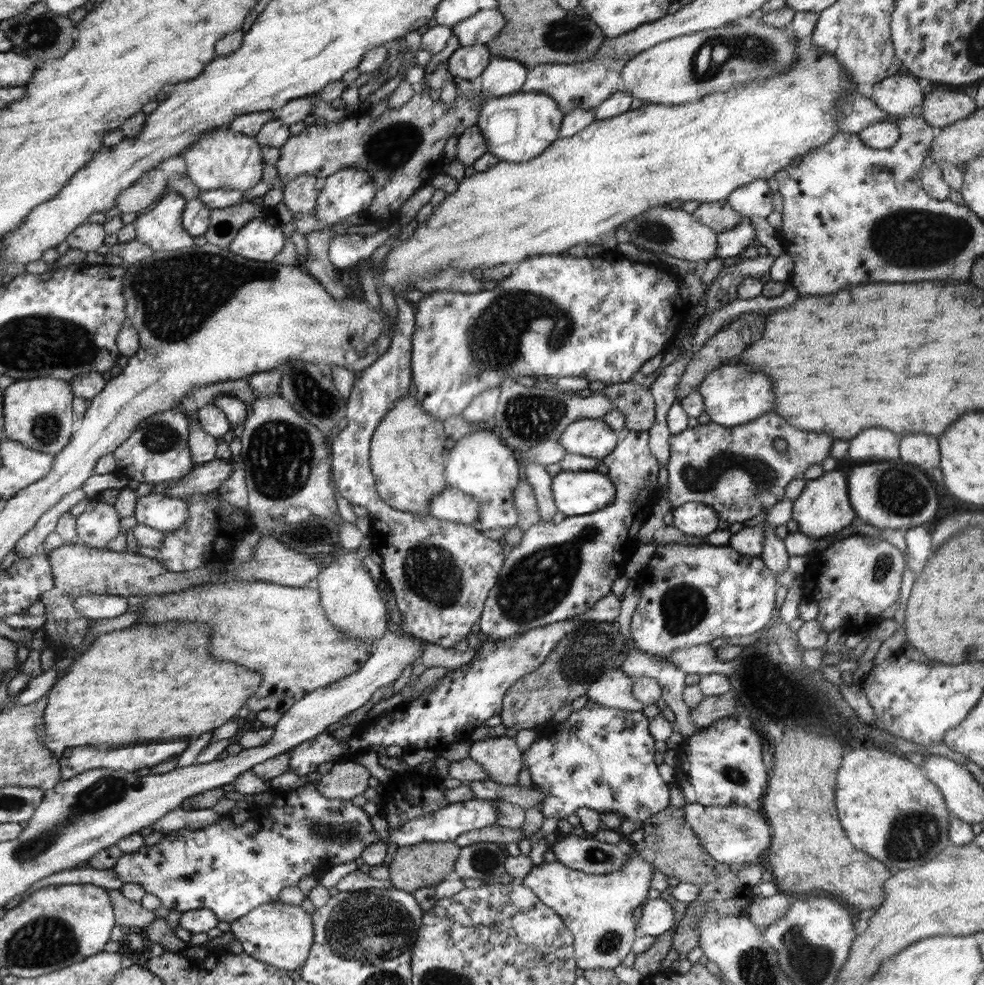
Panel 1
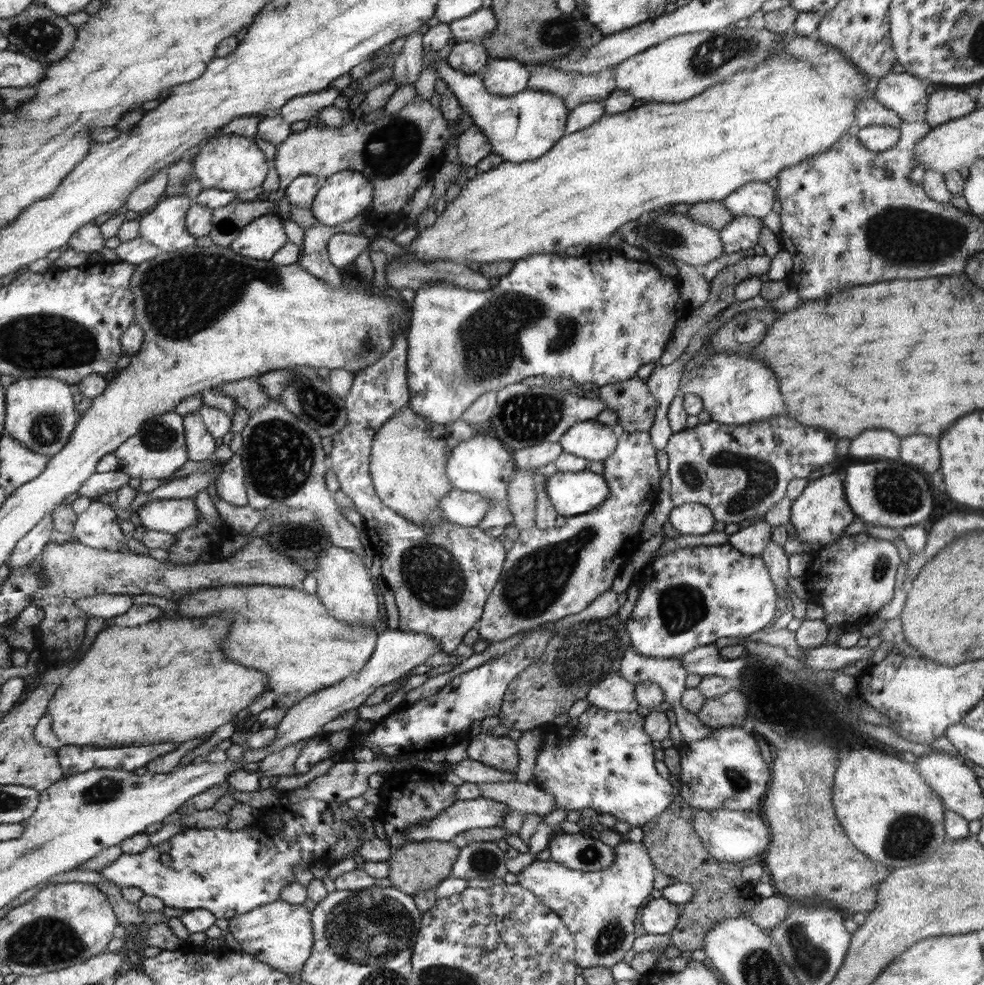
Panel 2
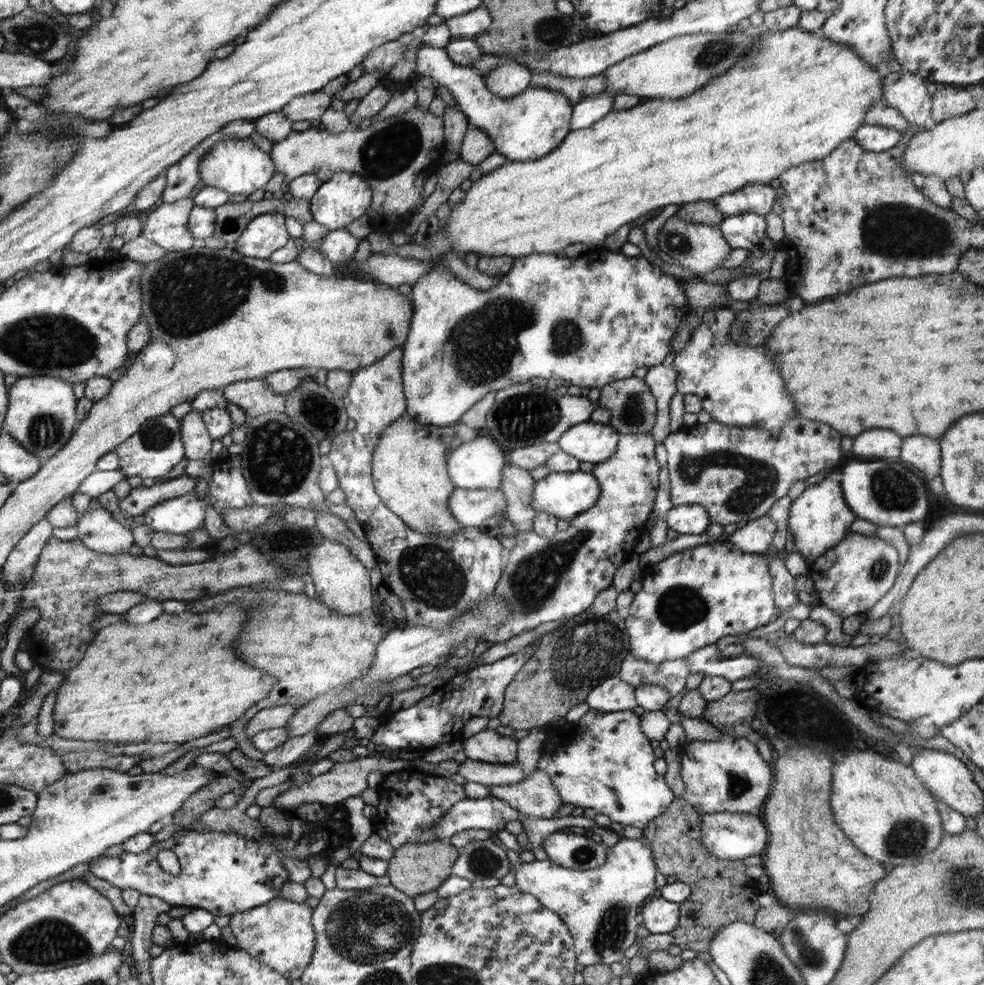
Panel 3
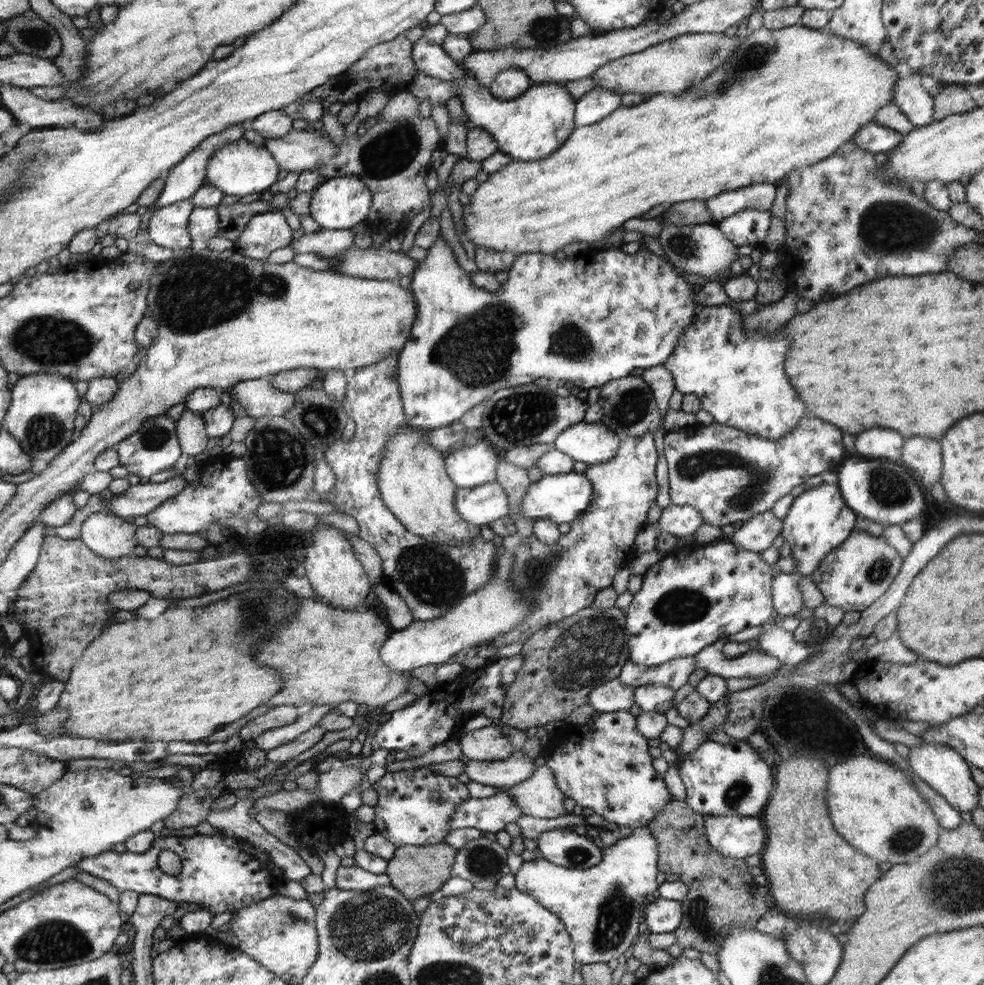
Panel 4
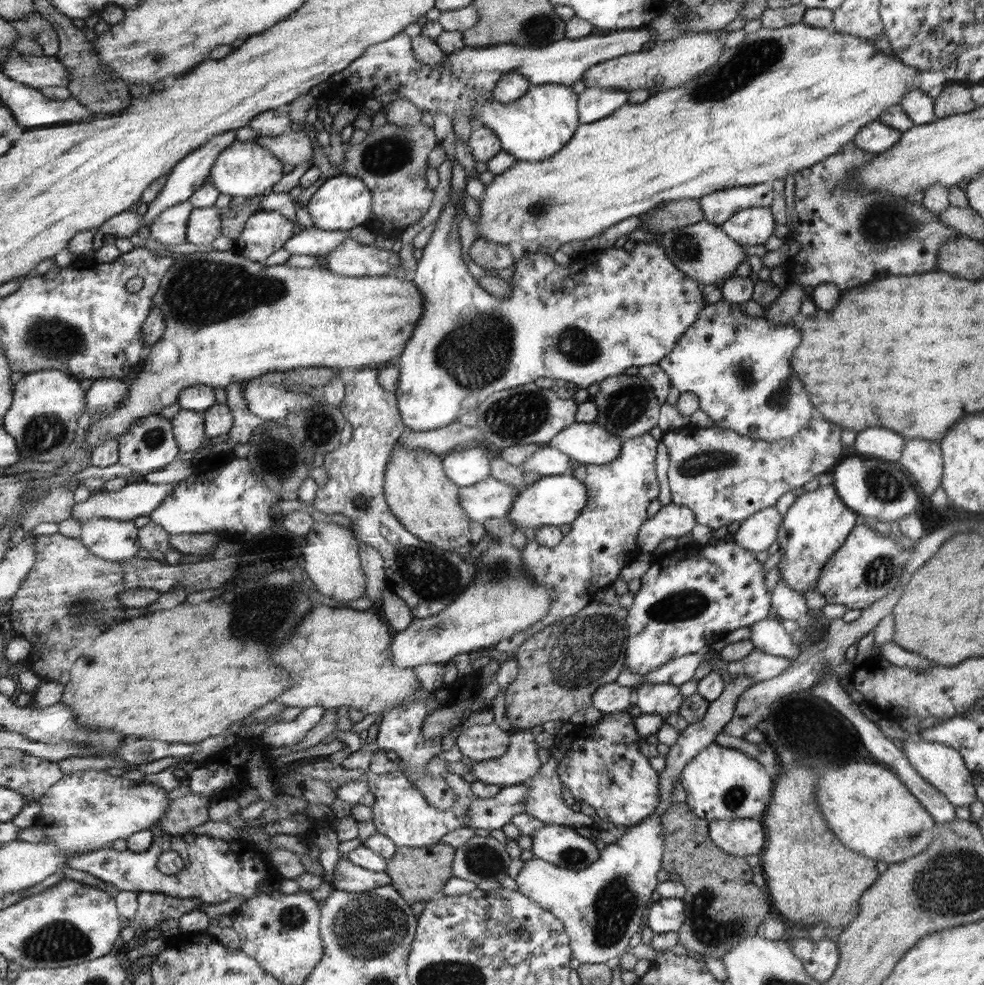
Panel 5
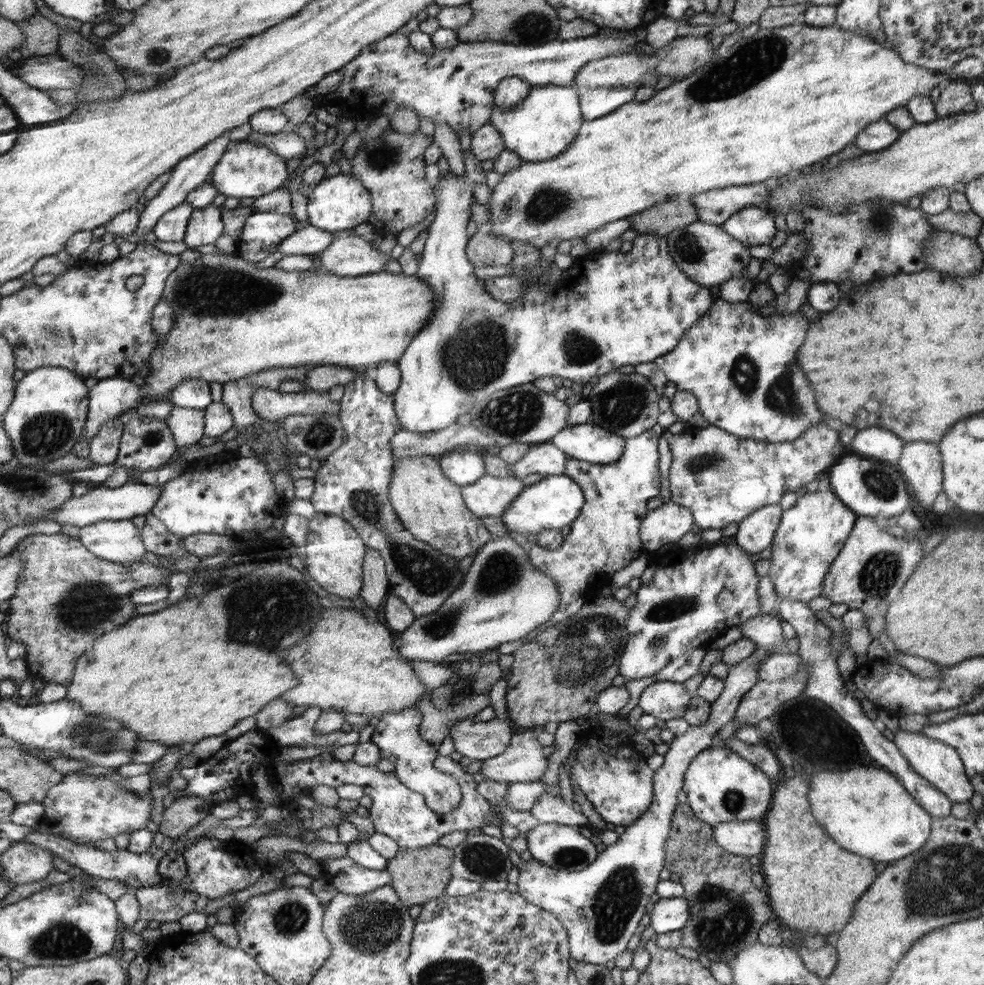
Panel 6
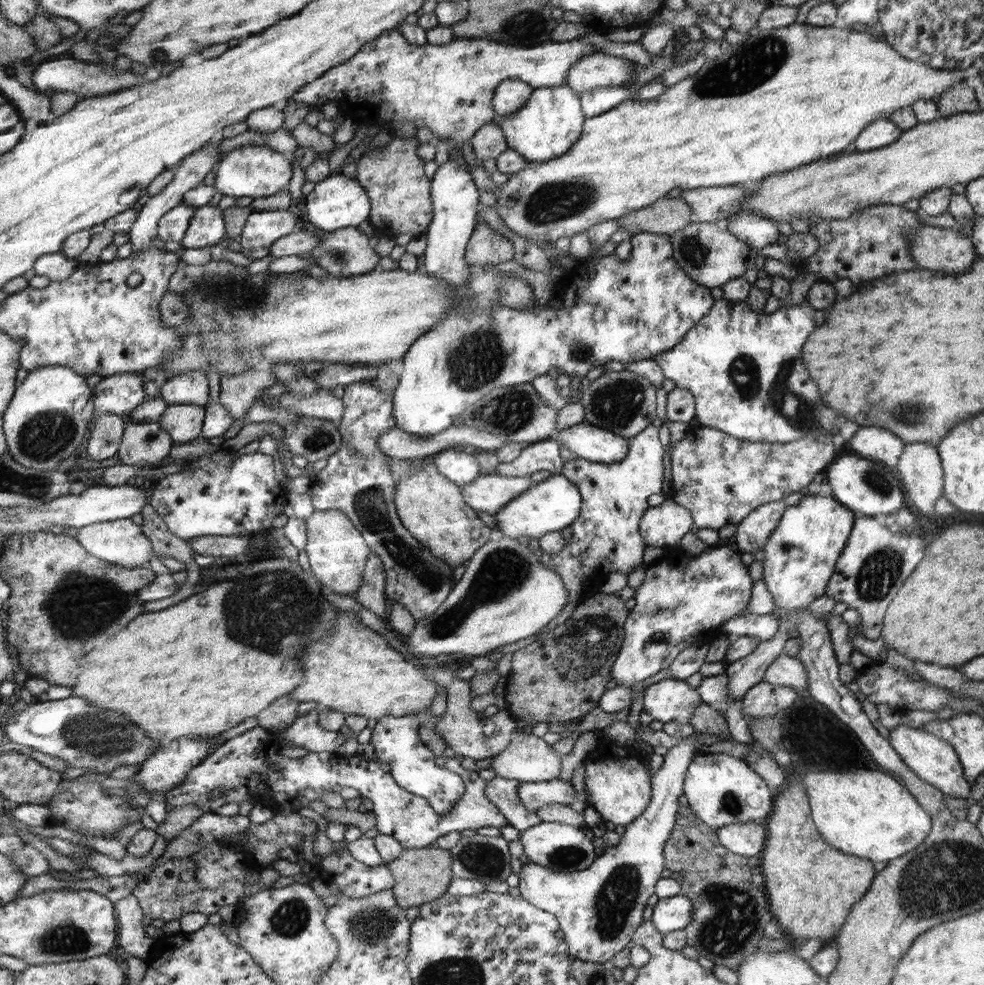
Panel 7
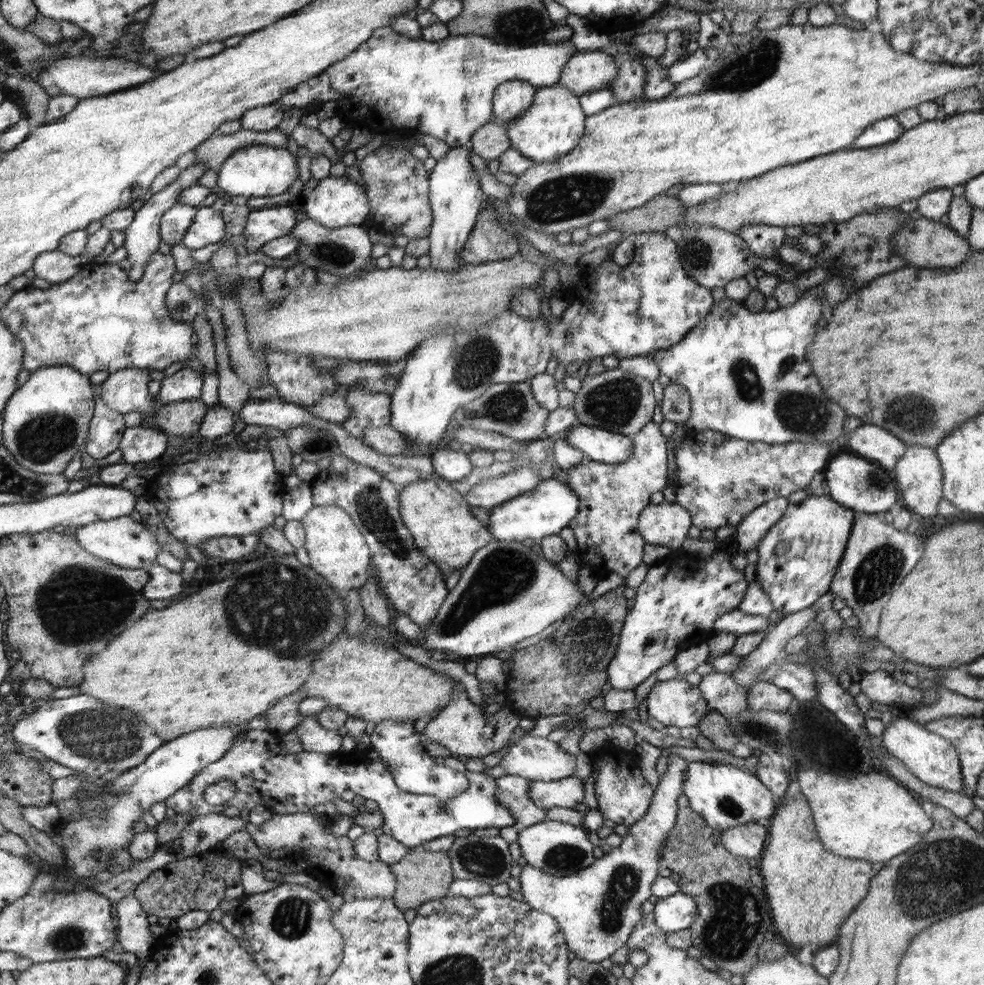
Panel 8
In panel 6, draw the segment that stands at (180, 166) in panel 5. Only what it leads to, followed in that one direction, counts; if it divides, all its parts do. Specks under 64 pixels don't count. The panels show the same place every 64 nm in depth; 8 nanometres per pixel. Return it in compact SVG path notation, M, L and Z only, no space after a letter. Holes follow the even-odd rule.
M224 133L217 139L214 139L213 142L206 144L200 151L194 152L193 155L186 156L185 159L181 160L181 163L176 165L169 173L169 180L166 182L166 185L162 187L160 193L155 198L147 200L145 211L139 215L138 229L134 232L134 236L132 237L134 241L143 242L144 235L152 233L151 231L162 215L172 210L172 208L176 208L180 204L185 203L188 194L196 191L196 187L200 187L206 183L208 175L213 172L220 157L222 157L222 154L224 154L224 151L226 151L231 141L230 137Z

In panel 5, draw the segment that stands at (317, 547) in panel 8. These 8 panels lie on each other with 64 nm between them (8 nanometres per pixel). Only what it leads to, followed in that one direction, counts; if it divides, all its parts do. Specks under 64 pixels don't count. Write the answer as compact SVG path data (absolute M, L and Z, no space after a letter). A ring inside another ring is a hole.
M314 522L308 533L306 552L306 574L314 582L314 589L336 602L350 602L366 595L366 575L360 565L359 546L356 533L335 522Z

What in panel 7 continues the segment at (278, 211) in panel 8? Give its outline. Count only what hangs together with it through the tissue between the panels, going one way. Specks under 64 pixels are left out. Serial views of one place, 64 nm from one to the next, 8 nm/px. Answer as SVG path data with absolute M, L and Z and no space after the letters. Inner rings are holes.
M292 209L288 211L254 211L248 216L240 234L242 254L253 260L270 255L270 248L278 240L292 235L296 218Z

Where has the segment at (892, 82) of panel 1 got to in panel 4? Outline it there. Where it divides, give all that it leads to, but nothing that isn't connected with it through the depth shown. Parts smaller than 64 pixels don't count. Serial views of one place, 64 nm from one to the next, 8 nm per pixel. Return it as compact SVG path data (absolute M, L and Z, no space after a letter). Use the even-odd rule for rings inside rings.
M912 73L906 78L899 79L893 103L909 117L914 127L930 126L936 121L933 97L924 89L920 74Z

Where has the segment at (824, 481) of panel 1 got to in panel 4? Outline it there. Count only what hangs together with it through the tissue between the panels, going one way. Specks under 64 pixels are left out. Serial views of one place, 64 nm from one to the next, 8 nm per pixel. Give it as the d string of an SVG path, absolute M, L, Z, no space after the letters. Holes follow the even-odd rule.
M824 482L822 485L805 490L794 499L782 521L780 535L783 536L783 542L790 544L790 555L794 557L796 563L796 570L792 573L796 584L808 580L821 566L826 555L837 550L853 534L854 522L856 513L845 503L837 484Z

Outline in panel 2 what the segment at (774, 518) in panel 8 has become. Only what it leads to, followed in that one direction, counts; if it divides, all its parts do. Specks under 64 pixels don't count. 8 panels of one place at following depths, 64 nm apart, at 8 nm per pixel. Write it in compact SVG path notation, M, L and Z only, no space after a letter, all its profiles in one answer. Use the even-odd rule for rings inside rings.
M763 518L729 534L727 543L740 549L743 553L756 556L762 554L762 551L766 549L768 541L772 538L772 531L773 527Z

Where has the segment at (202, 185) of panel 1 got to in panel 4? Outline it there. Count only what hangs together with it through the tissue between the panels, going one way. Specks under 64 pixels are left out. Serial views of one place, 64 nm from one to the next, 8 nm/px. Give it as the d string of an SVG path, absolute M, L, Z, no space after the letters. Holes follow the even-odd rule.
M242 138L226 144L210 157L205 170L205 180L208 180L208 185L218 188L224 195L241 198L268 190L276 182L278 166L277 159L269 149Z

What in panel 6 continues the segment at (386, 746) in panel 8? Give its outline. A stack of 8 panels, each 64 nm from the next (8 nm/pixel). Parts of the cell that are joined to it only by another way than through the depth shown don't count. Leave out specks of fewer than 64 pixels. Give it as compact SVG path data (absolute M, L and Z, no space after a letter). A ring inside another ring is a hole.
M417 707L406 708L397 714L383 714L376 724L371 741L379 748L380 756L394 761L395 774L409 790L425 797L429 807L437 813L449 813L461 801L461 791L454 776L434 767L438 750L436 746L420 737L419 727L423 719L422 712Z

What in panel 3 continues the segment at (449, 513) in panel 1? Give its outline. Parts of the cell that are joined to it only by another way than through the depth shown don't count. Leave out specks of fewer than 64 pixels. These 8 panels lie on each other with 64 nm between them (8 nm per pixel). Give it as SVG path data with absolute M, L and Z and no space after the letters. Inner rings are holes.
M456 488L449 498L449 508L462 527L479 528L484 522L502 514L508 501L499 490L468 490Z

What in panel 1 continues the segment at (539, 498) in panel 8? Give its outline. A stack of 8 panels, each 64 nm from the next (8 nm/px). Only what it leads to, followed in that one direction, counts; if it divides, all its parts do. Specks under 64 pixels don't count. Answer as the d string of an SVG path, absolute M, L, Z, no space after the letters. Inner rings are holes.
M560 471L552 478L557 511L567 517L600 511L617 498L617 487L608 475L596 471Z

